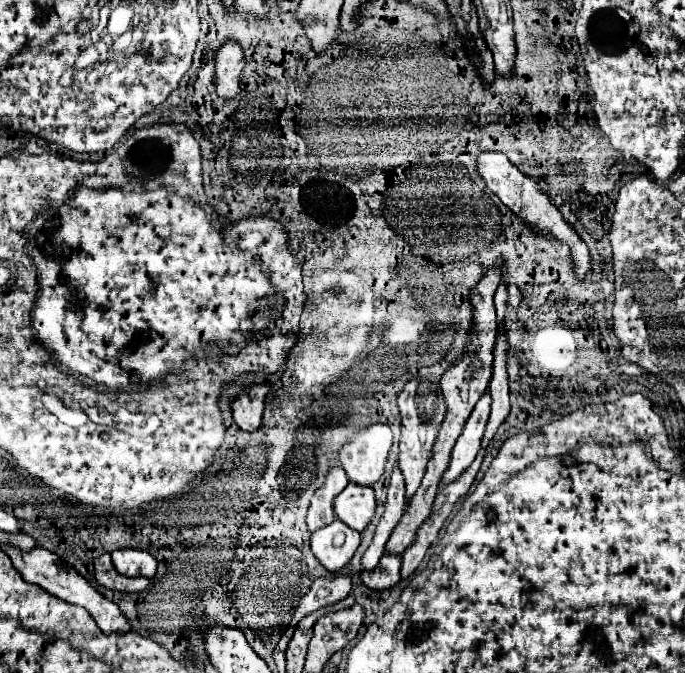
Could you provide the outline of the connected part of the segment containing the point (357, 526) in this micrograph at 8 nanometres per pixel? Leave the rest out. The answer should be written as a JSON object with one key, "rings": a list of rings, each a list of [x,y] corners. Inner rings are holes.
{"rings":[[[348,484],[334,500],[336,518],[356,532],[362,532],[370,524],[370,520],[374,518],[374,510],[374,490],[366,486]]]}

